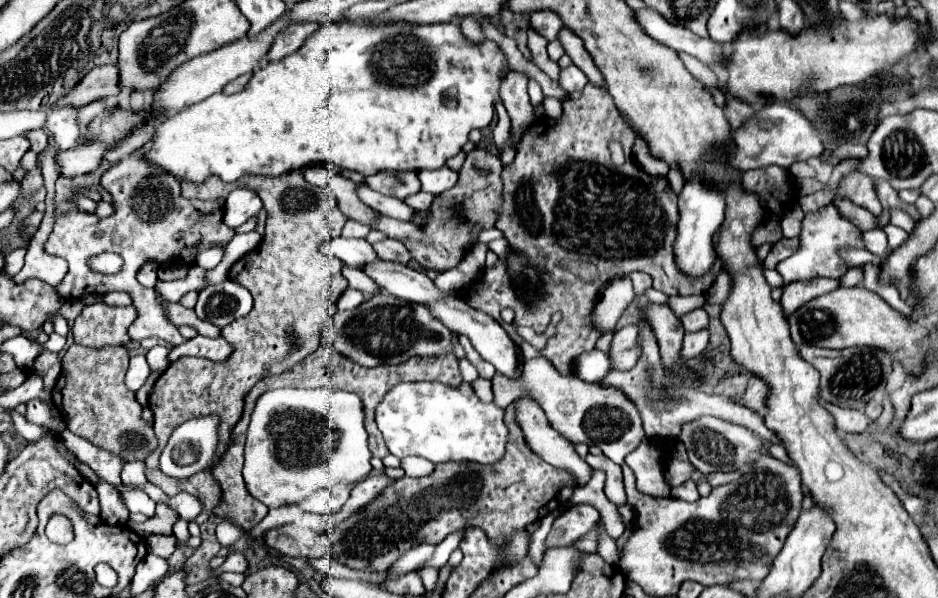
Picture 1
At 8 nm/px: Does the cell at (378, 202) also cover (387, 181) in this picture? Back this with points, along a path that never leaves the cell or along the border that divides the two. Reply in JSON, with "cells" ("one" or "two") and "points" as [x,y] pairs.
{"cells":"two","points":[[366,181],[366,184],[372,190],[381,192],[384,196],[391,196],[404,201]]}

